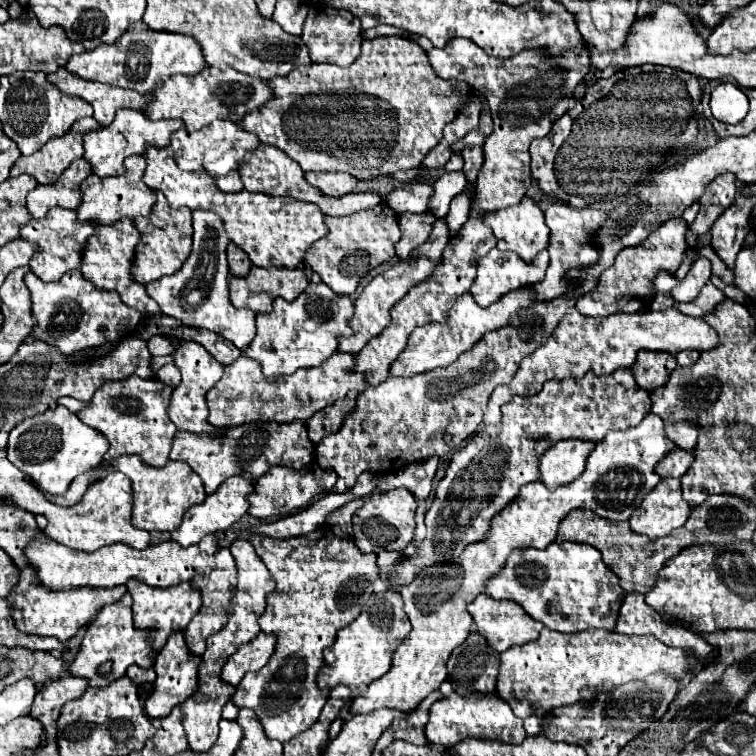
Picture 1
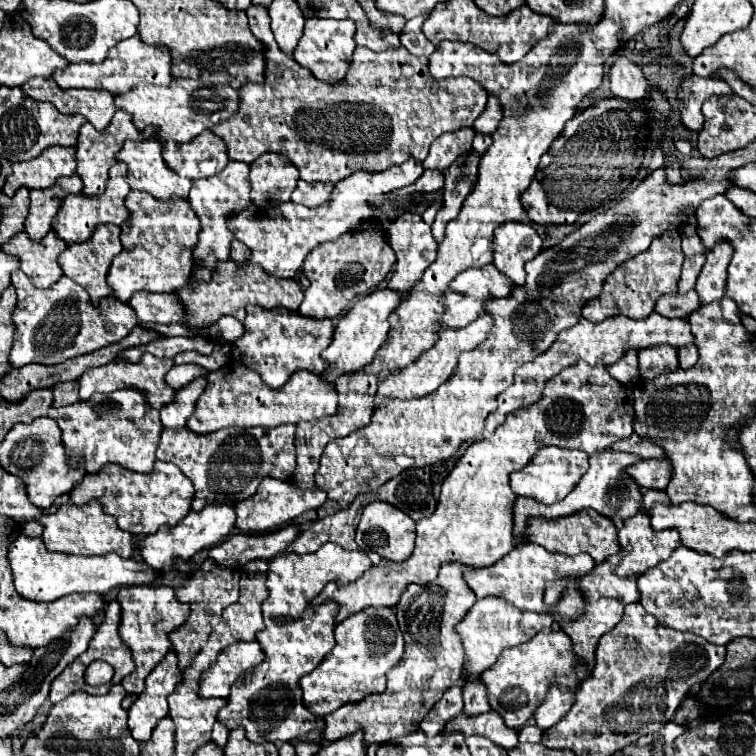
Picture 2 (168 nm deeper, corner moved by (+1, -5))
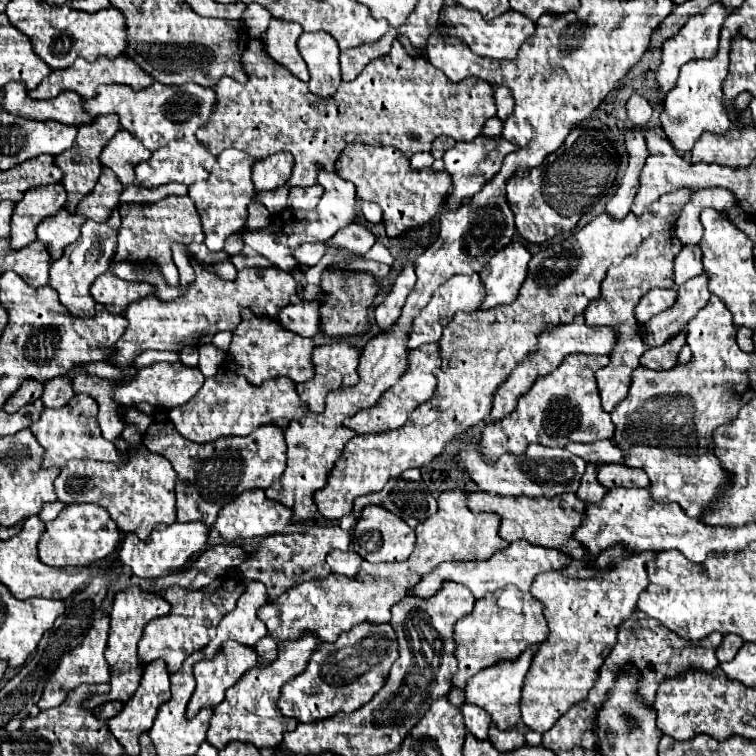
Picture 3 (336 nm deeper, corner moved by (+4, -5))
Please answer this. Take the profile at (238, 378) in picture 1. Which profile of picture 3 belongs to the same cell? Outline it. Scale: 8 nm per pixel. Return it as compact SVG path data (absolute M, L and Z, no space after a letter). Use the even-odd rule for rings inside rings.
M223 368L215 376L205 380L203 390L199 390L199 394L191 398L191 402L171 408L167 412L167 418L175 424L177 432L183 438L203 444L215 442L223 436L247 436L255 428L265 426L277 418L295 420L307 412L309 410L303 410L303 402L299 402L299 396L295 394L295 382L291 382L289 378L273 378L263 382L261 386L251 386L245 378L239 378L239 374Z

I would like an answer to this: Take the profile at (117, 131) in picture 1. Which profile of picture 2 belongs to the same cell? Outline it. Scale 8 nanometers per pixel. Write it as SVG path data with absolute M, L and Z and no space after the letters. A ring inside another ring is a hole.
M118 110L114 114L112 122L108 124L108 128L102 130L102 132L98 132L90 122L86 122L82 126L80 138L78 138L78 144L76 144L76 148L78 148L76 150L76 162L78 162L76 172L84 180L82 194L86 194L86 196L98 196L98 194L102 194L102 190L106 188L106 182L108 182L108 170L116 162L116 154L122 150L122 146L124 146L126 140L158 140L158 128L146 128L146 130L140 132L132 124L130 114L126 114L124 110Z

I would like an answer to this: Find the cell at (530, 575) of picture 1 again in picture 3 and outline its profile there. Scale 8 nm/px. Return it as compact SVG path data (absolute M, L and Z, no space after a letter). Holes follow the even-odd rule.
M519 540L519 542L511 542L505 550L495 552L489 560L483 560L483 562L443 562L443 566L437 566L433 572L425 574L415 586L411 586L407 590L407 596L431 598L431 596L435 596L441 590L443 582L457 582L457 584L467 586L477 600L483 598L485 594L491 594L491 592L495 592L495 590L499 590L503 586L509 586L509 584L513 584L519 590L527 592L531 582L533 582L533 578L539 572L561 570L565 564L567 564L567 558L563 554L559 554L557 550L535 546L535 544Z

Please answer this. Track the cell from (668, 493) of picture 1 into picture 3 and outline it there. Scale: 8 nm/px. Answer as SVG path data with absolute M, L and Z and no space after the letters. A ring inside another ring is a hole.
M613 546L613 550L607 550L607 554L599 556L599 562L615 562L615 566L605 568L605 564L601 564L597 576L591 580L573 580L563 576L561 572L543 572L537 574L531 584L531 594L535 594L535 598L539 598L545 604L545 618L549 624L549 638L533 654L533 662L525 676L521 692L521 720L535 732L545 734L567 712L567 708L571 708L575 702L587 696L587 692L599 676L599 668L603 666L605 658L617 642L619 624L635 612L637 598L649 584L645 562L655 558L655 554L647 552L631 558L623 558L621 554L623 552L619 550L619 546Z

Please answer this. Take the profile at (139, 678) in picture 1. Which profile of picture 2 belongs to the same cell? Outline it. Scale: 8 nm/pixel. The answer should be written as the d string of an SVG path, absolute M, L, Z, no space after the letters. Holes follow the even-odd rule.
M132 586L132 588L120 588L118 592L118 602L122 606L122 624L120 624L120 636L122 640L130 646L136 662L134 674L126 676L122 680L122 686L130 694L140 694L144 690L144 680L146 676L154 670L154 666L166 656L170 650L170 634L178 630L188 614L190 606L180 602L176 598L174 588L170 586L158 586L158 588L148 588L148 586Z

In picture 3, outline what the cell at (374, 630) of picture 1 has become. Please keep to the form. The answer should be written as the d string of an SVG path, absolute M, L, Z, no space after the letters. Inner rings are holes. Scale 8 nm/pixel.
M389 624L353 626L333 644L323 644L309 658L307 668L281 688L279 710L297 722L317 722L337 712L355 712L367 704L385 684L391 664L397 660L397 634Z

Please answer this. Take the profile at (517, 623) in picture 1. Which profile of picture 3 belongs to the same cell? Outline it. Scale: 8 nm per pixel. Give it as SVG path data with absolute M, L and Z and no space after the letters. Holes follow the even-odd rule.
M507 586L503 590L497 590L495 594L487 594L485 598L475 602L471 614L455 624L453 640L457 642L455 658L459 668L451 680L451 686L465 688L467 680L479 670L489 668L501 660L517 660L527 648L545 642L547 634L549 630L543 614L543 604L531 592L521 592L515 590L515 586ZM463 622L467 622L469 628L463 628Z

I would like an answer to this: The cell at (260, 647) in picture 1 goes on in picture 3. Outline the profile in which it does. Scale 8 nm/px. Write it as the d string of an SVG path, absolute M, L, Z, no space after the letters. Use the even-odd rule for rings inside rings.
M227 642L227 650L223 650L219 658L213 658L211 662L197 662L197 688L187 704L187 718L193 718L205 706L217 706L225 698L225 690L231 688L255 664L255 650L235 646L235 642Z

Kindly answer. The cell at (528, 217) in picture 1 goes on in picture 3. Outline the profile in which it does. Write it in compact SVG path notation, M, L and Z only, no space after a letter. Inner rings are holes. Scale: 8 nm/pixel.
M511 242L499 254L495 254L495 258L491 258L491 262L481 272L485 300L479 308L487 310L499 304L511 304L517 298L519 288L527 276L529 260L529 250L519 242Z

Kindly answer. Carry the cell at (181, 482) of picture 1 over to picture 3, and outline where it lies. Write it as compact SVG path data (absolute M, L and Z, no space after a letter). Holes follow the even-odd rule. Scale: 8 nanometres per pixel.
M117 440L117 446L129 454L125 464L99 460L67 462L55 480L57 500L65 504L97 504L109 512L125 534L133 532L143 540L155 524L175 522L175 470L167 458L149 452L143 444L123 444L123 440Z

